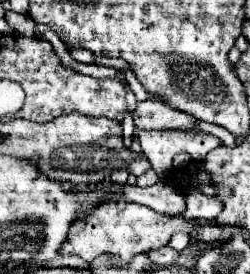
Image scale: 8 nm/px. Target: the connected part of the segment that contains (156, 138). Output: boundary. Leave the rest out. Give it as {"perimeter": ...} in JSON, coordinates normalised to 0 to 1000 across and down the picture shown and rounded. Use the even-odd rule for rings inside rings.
{"perimeter":[[[544,474],[536,504],[552,504],[576,569],[632,635],[656,635],[688,613],[688,577],[712,555],[752,555],[768,584],[800,591],[840,547],[888,533],[888,518],[848,489],[744,474]]]}

